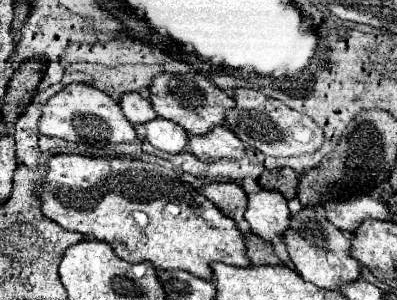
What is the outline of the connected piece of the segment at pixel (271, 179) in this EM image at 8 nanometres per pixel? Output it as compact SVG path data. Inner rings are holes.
M284 167L280 171L264 171L264 175L260 175L258 179L260 187L264 189L274 189L280 191L286 199L292 199L296 195L296 185L298 185L298 175Z

